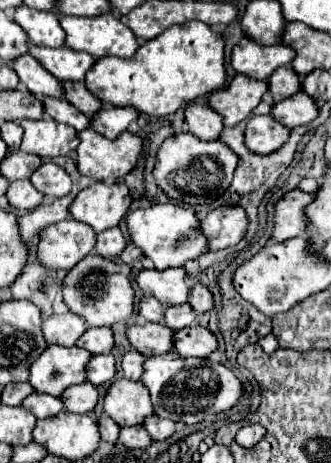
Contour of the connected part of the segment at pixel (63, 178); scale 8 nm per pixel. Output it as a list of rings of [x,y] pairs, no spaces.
[[[51,161],[41,163],[39,169],[33,171],[29,181],[37,191],[41,191],[47,197],[63,197],[67,191],[71,191],[71,177],[67,177],[63,167]]]

